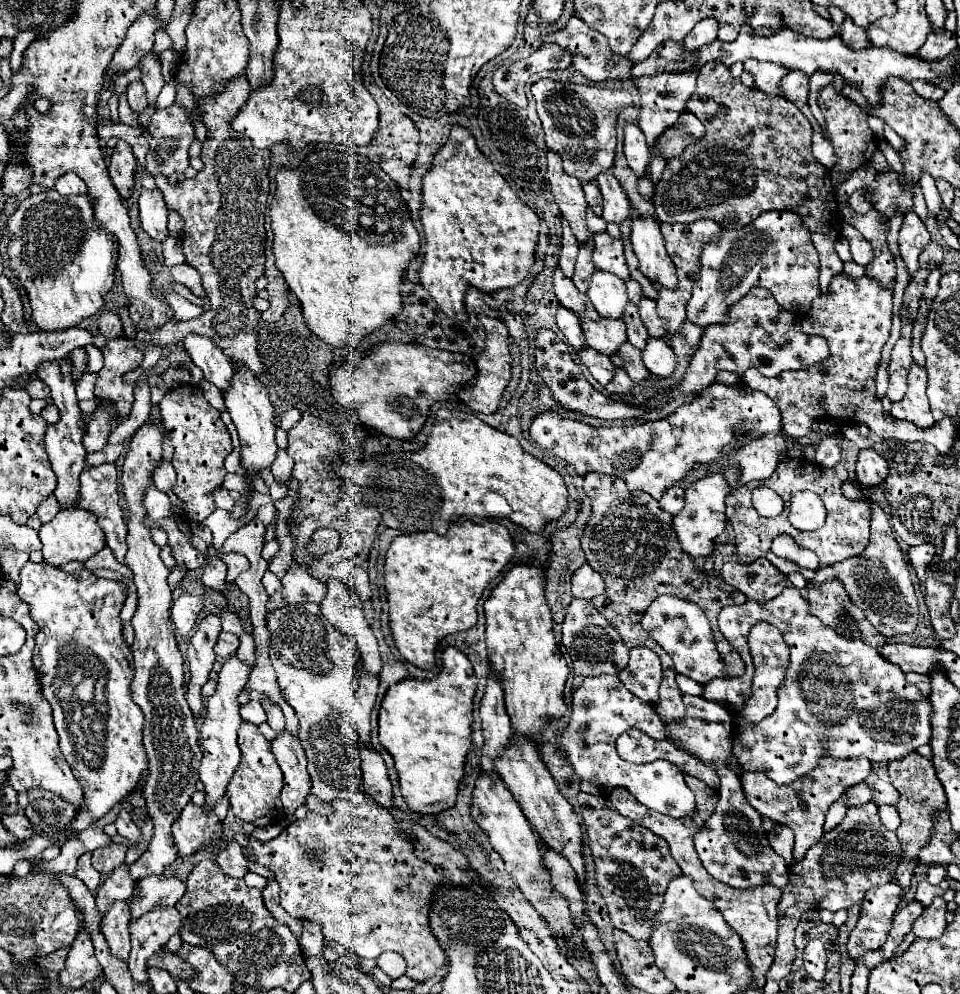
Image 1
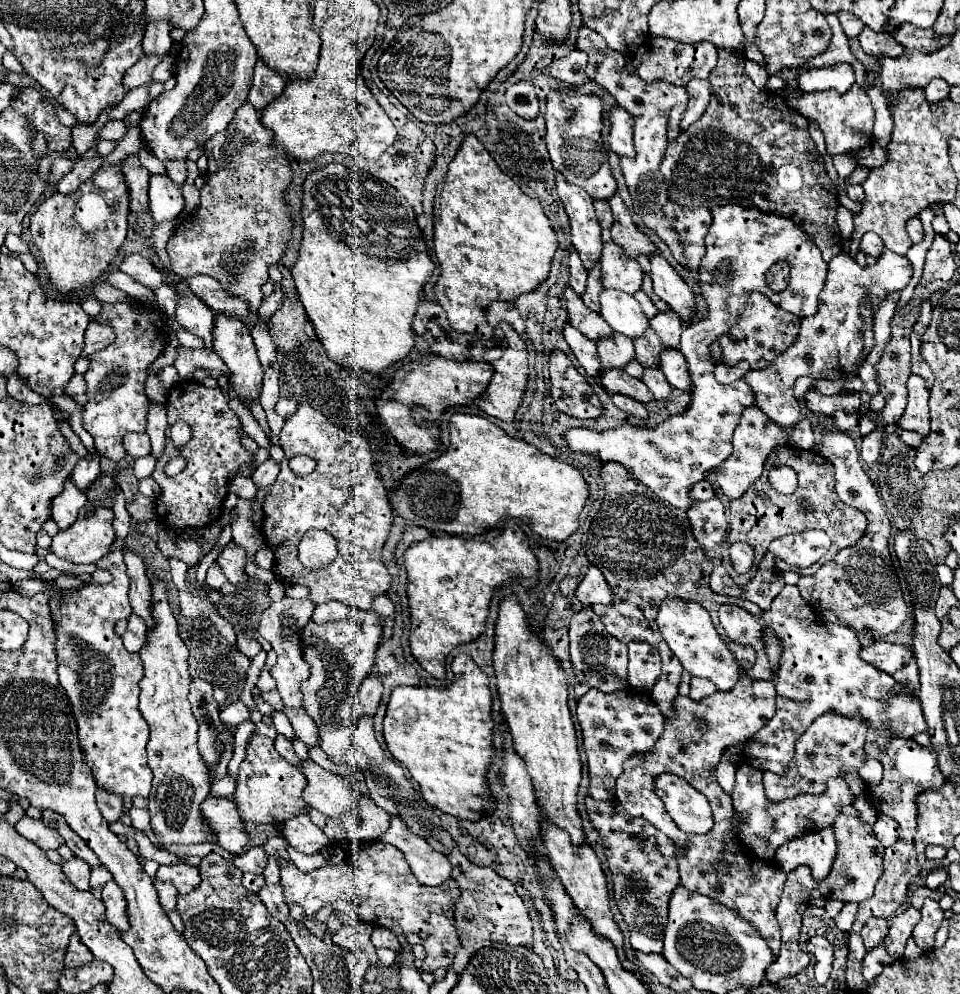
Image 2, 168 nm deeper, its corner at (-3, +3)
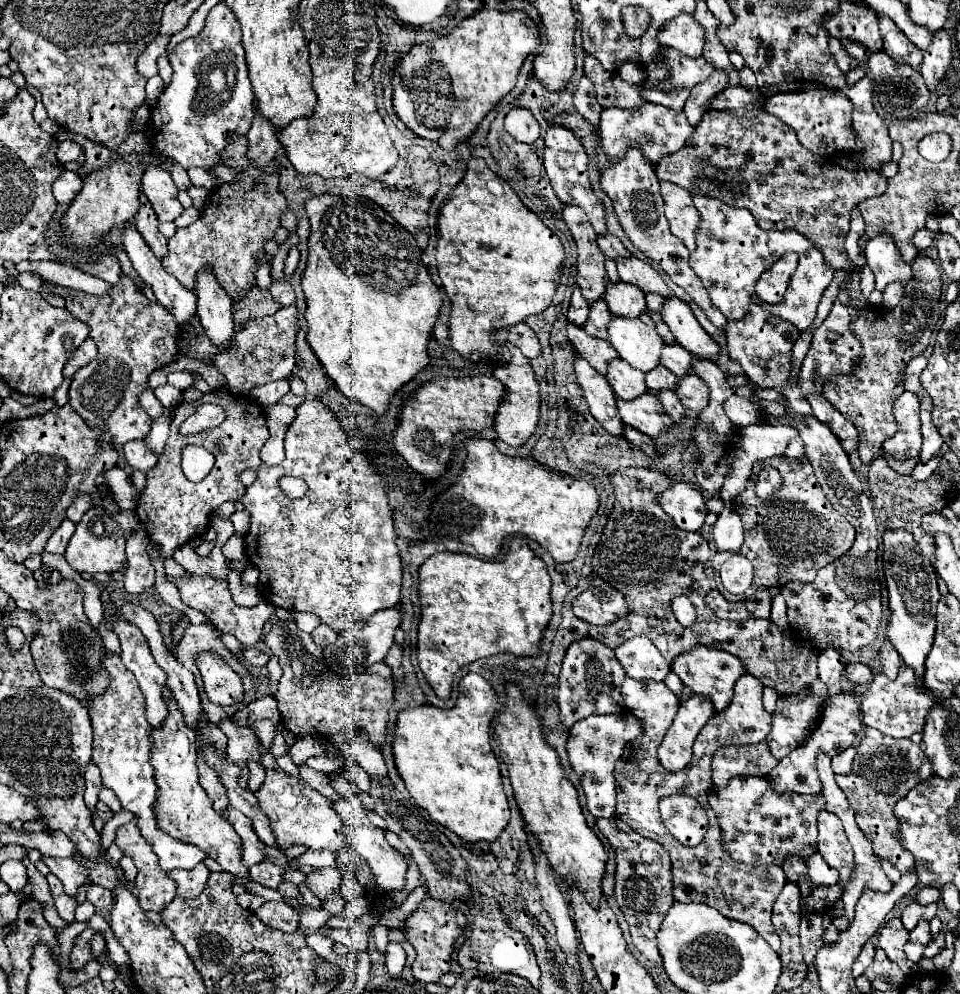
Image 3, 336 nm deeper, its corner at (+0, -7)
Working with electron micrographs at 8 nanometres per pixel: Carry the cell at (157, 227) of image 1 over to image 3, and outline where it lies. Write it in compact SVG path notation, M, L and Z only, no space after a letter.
M147 167L147 171L141 177L141 185L159 221L175 221L183 213L183 205L177 201L179 189L163 167Z

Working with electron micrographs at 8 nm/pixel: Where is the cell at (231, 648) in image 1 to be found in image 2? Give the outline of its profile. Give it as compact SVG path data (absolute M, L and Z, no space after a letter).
M238 635L236 645L238 645L238 649L240 649L246 657L250 657L250 659L262 651L260 643L258 643L254 637L248 637L248 635Z

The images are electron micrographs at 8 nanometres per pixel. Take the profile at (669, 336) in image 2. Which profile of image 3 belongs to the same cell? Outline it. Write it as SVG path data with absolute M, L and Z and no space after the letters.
M663 343L663 351L661 351L661 363L673 371L677 377L683 377L689 373L691 367L691 353L687 349L683 349L679 343Z

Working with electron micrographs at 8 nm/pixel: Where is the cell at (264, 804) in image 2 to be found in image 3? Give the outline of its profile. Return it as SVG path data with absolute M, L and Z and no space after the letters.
M267 769L265 781L259 787L259 791L255 791L255 797L259 801L259 809L267 813L271 831L281 849L289 849L291 845L307 845L309 849L329 849L329 851L347 847L343 823L339 815L333 811L331 803L323 795L319 795L313 787L309 787L305 781L285 773L283 769Z

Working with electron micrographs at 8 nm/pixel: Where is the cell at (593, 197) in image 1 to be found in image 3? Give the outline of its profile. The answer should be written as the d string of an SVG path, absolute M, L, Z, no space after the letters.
M607 233L607 235L599 235L597 245L599 245L599 249L601 249L607 257L611 257L611 259L627 257L627 253L629 253L629 251L623 247L621 239L615 237L615 235L611 235L611 233Z

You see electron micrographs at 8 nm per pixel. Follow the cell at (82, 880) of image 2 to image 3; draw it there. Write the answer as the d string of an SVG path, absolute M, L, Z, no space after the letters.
M49 873L47 875L47 881L49 881L49 889L51 889L51 895L53 895L53 901L55 901L55 907L57 907L57 913L67 921L67 923L73 923L73 913L77 909L77 899L71 899L71 895L67 895L63 891L63 885L59 883L59 879Z

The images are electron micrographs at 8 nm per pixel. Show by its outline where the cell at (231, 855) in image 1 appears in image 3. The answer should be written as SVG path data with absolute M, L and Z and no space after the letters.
M261 861L253 867L249 867L249 877L263 887L275 889L283 881L283 869L271 861Z

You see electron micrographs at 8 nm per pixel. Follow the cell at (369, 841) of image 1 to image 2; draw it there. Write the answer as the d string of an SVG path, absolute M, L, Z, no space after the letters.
M376 841L334 843L334 853L322 869L302 873L296 865L288 863L280 869L280 875L286 903L298 903L304 909L306 919L314 919L322 905L332 905L344 925L354 925L356 919L388 927L398 937L408 933L420 935L426 949L426 959L422 961L422 971L426 973L434 973L438 967L450 967L454 963L456 949L460 947L454 927L454 907L460 889L454 879L448 879L438 887L422 885L412 875L404 855L396 847Z

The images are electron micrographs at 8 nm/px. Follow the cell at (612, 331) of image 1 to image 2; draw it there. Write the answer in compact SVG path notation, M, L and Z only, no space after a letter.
M606 337L606 341L598 343L598 353L604 369L624 369L630 361L634 361L634 345L628 337Z

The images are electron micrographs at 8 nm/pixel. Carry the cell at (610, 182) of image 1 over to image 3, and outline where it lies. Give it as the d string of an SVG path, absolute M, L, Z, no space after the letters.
M635 255L619 259L617 261L617 271L619 271L621 281L633 283L633 285L641 287L645 293L653 291L653 293L659 293L661 297L673 295L671 289L665 285L663 277L653 269L653 265L647 263L647 261L641 261Z

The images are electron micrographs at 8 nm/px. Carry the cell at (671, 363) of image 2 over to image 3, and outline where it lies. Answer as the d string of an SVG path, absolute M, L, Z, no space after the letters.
M685 375L675 383L675 395L683 403L683 407L691 411L701 411L701 407L707 405L709 391L707 385L697 375Z

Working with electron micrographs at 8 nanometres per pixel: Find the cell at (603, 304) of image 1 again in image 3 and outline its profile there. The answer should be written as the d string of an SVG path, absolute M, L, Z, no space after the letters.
M613 317L609 323L609 343L615 347L621 359L641 371L649 371L659 365L659 353L663 339L655 327L647 327L641 319Z

